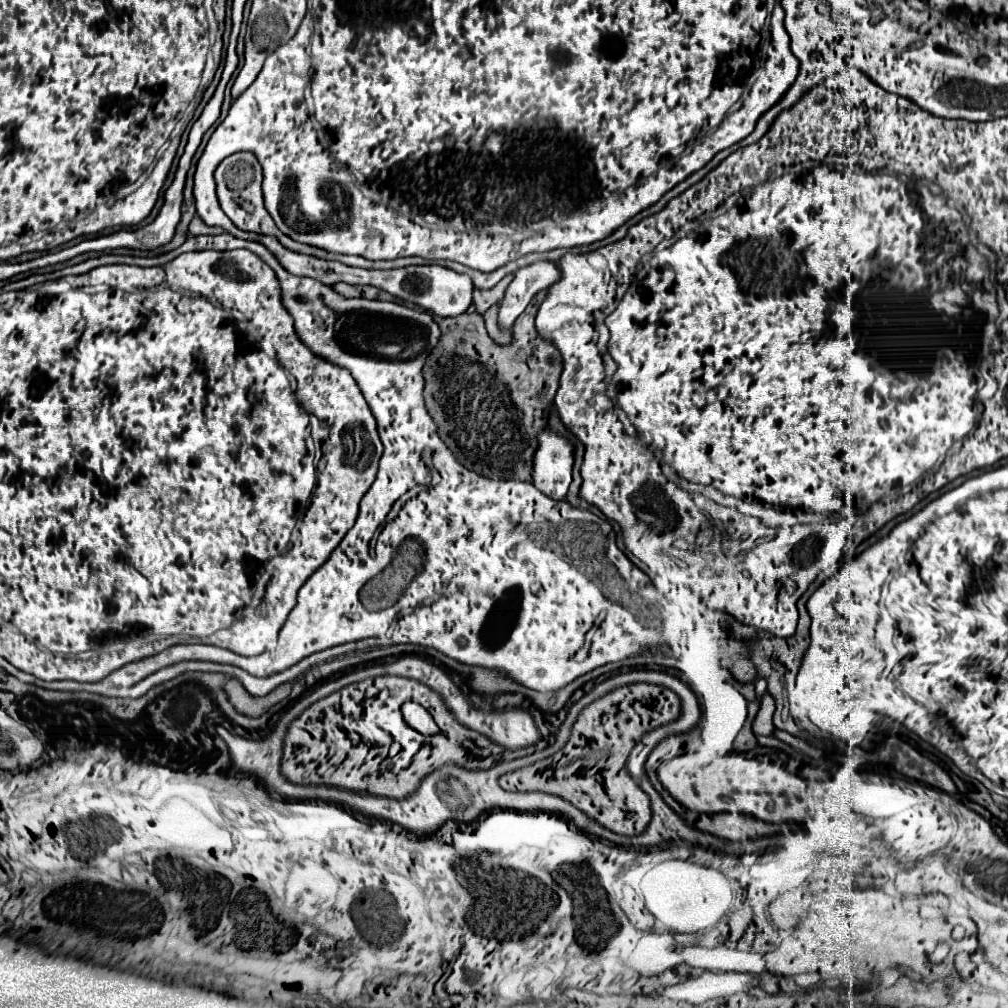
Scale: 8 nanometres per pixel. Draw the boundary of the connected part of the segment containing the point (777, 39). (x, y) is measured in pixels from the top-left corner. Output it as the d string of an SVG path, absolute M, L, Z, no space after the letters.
M779 6L771 12L771 24L769 24L769 32L771 32L771 52L777 52L777 48L785 48L785 44L789 44L789 34L785 28L781 28L783 20L781 20L781 10Z

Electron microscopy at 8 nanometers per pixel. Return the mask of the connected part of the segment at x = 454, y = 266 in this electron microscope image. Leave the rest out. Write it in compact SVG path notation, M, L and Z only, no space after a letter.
M527 254L527 256L519 258L519 260L513 260L513 262L505 264L505 266L501 266L499 270L495 270L495 272L491 272L491 274L483 274L483 272L471 270L471 268L461 266L461 264L457 264L457 262L454 261L444 261L440 263L440 265L451 268L451 270L455 270L455 272L459 272L459 274L467 274L467 276L473 280L473 286L475 286L475 288L493 288L493 286L495 286L503 276L507 276L509 272L517 272L519 268L529 266L529 264L537 262L537 260L541 260L541 254Z

